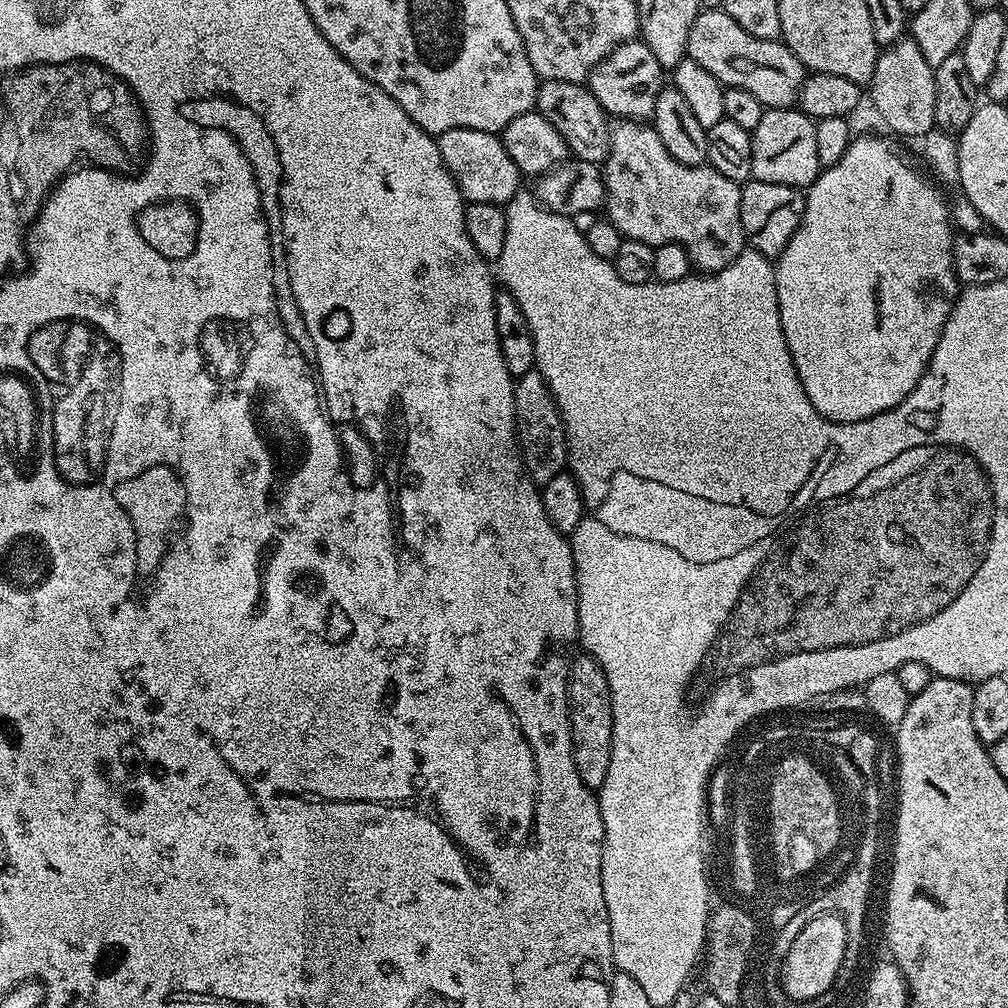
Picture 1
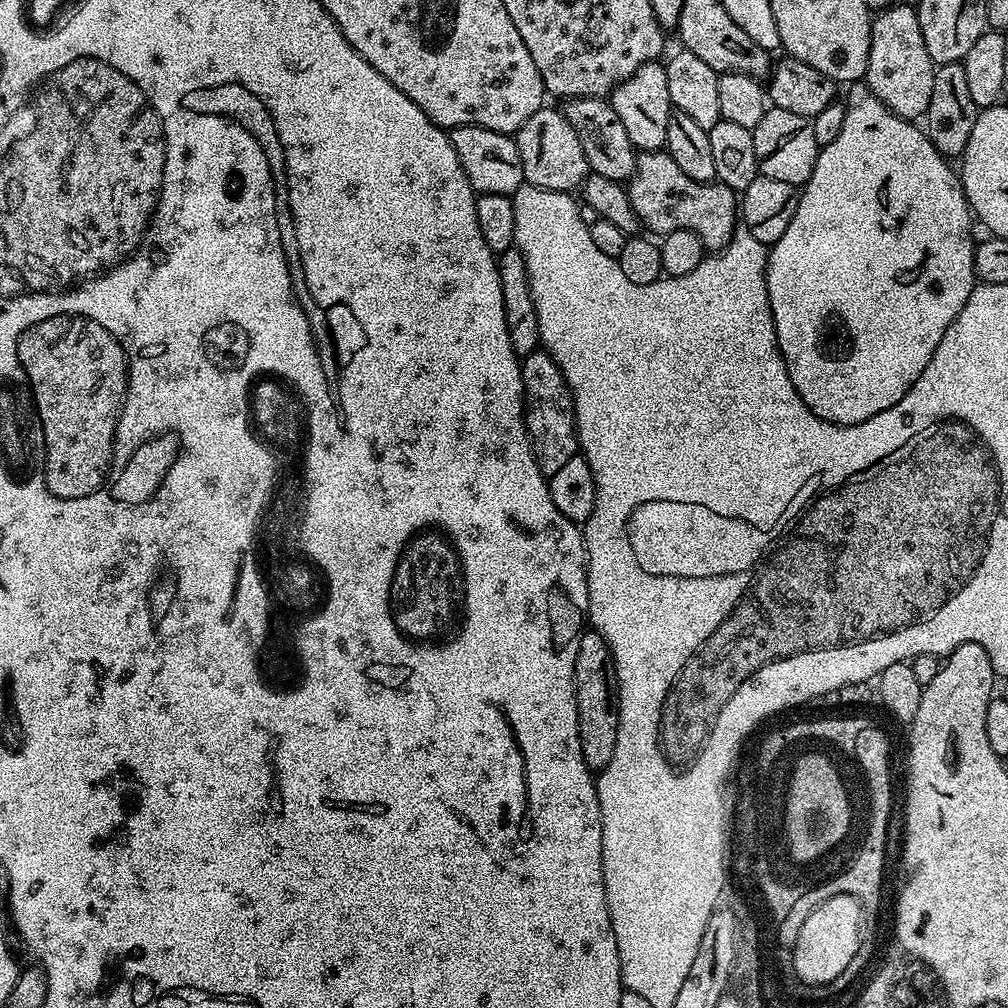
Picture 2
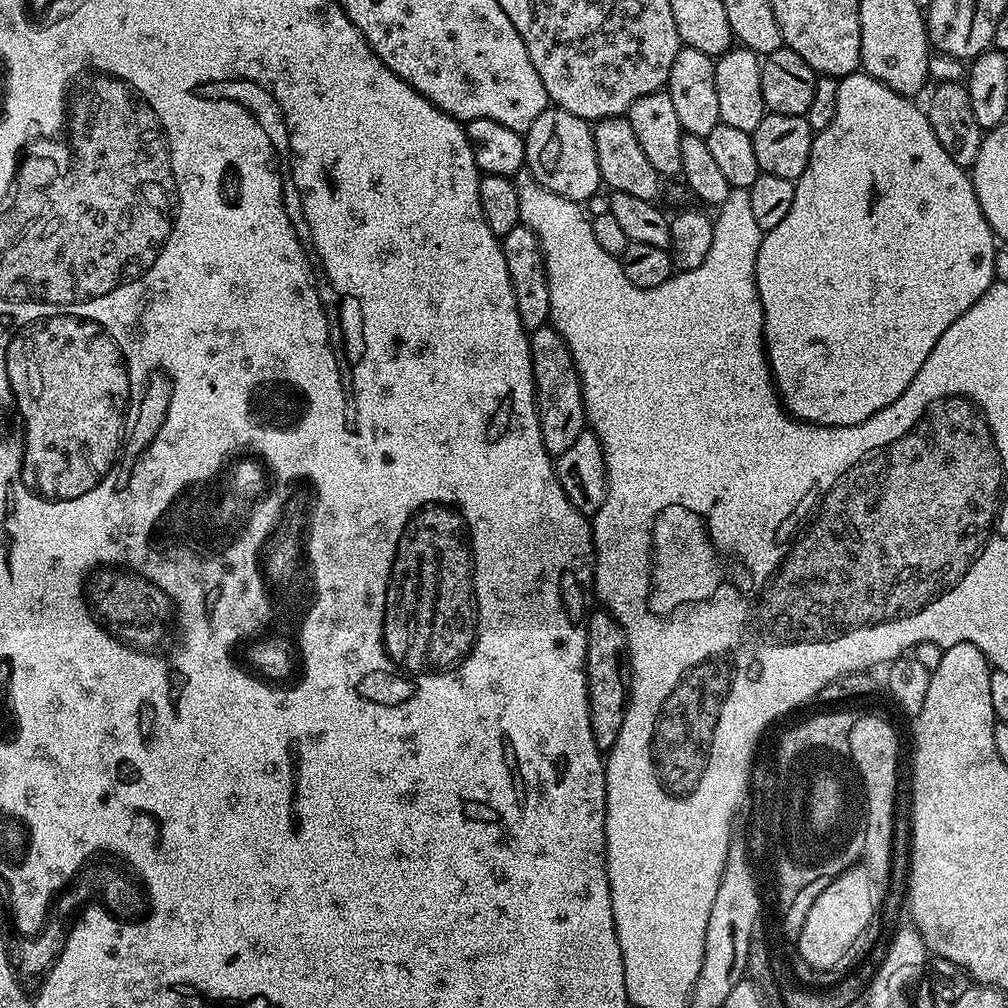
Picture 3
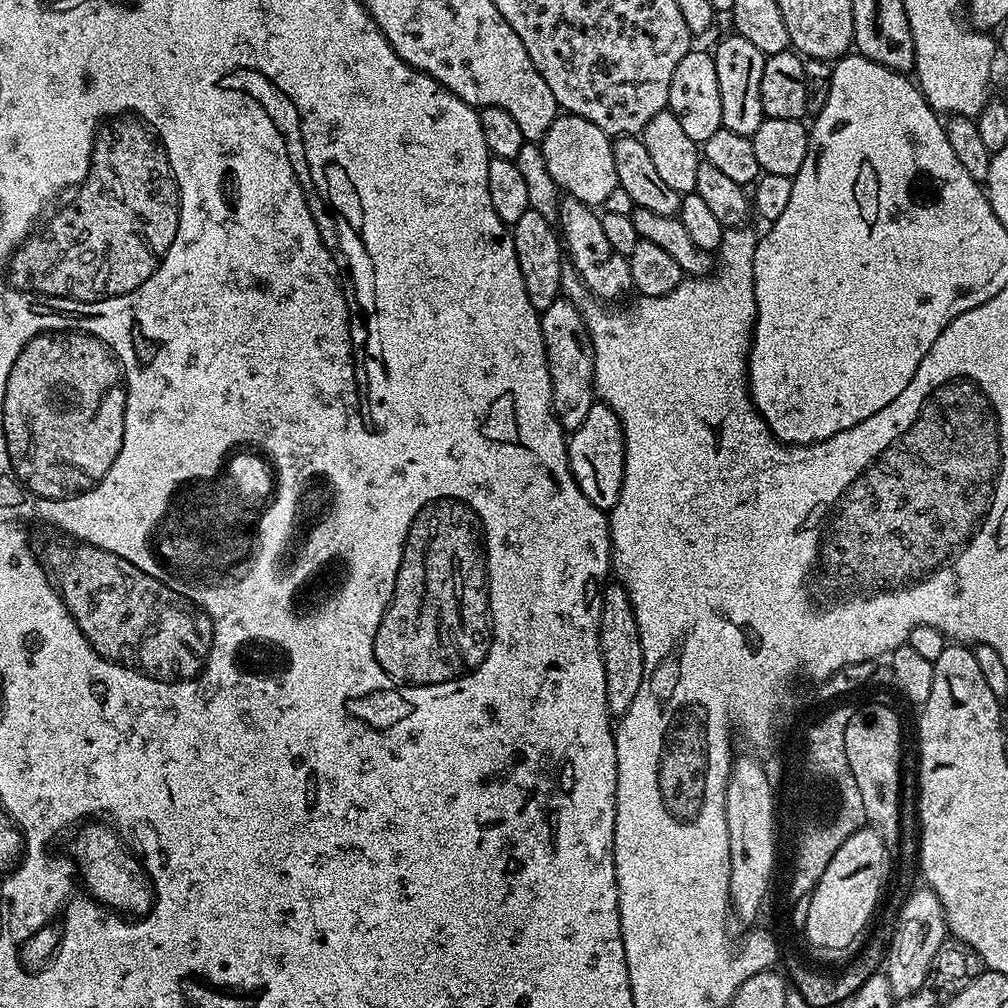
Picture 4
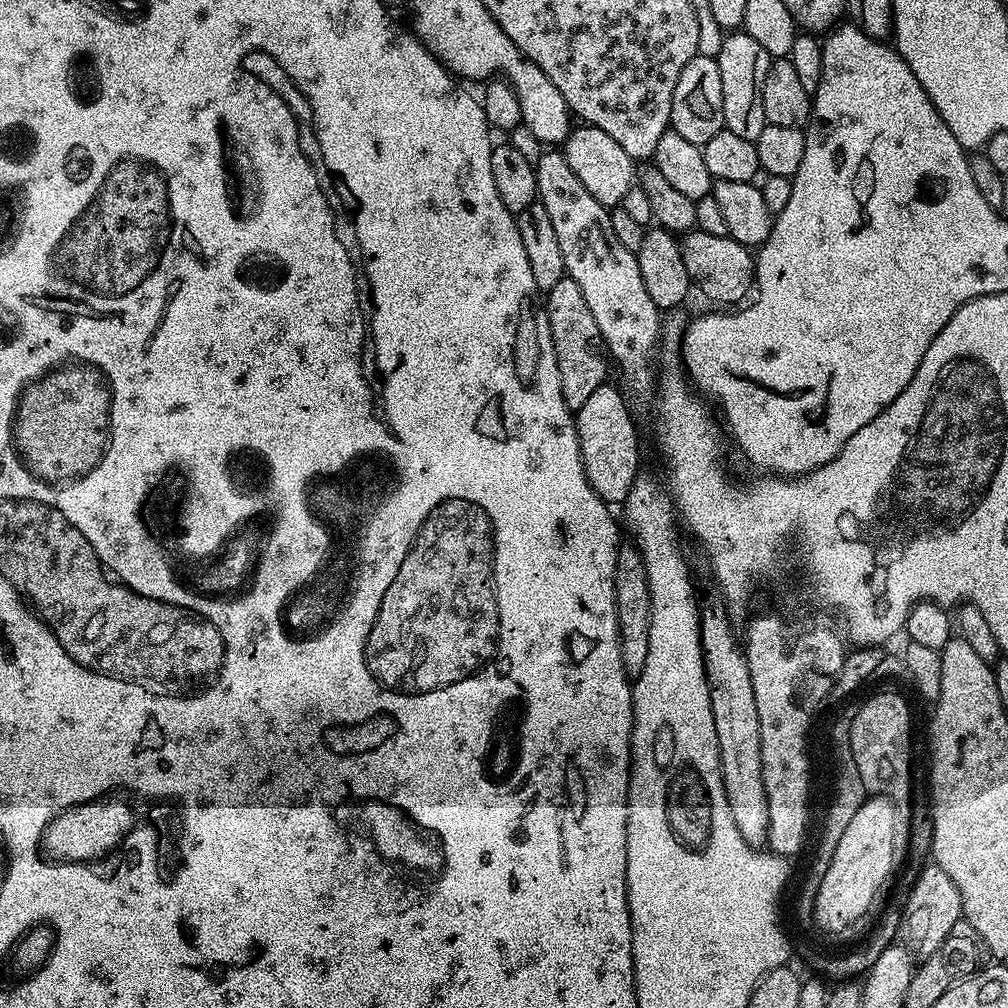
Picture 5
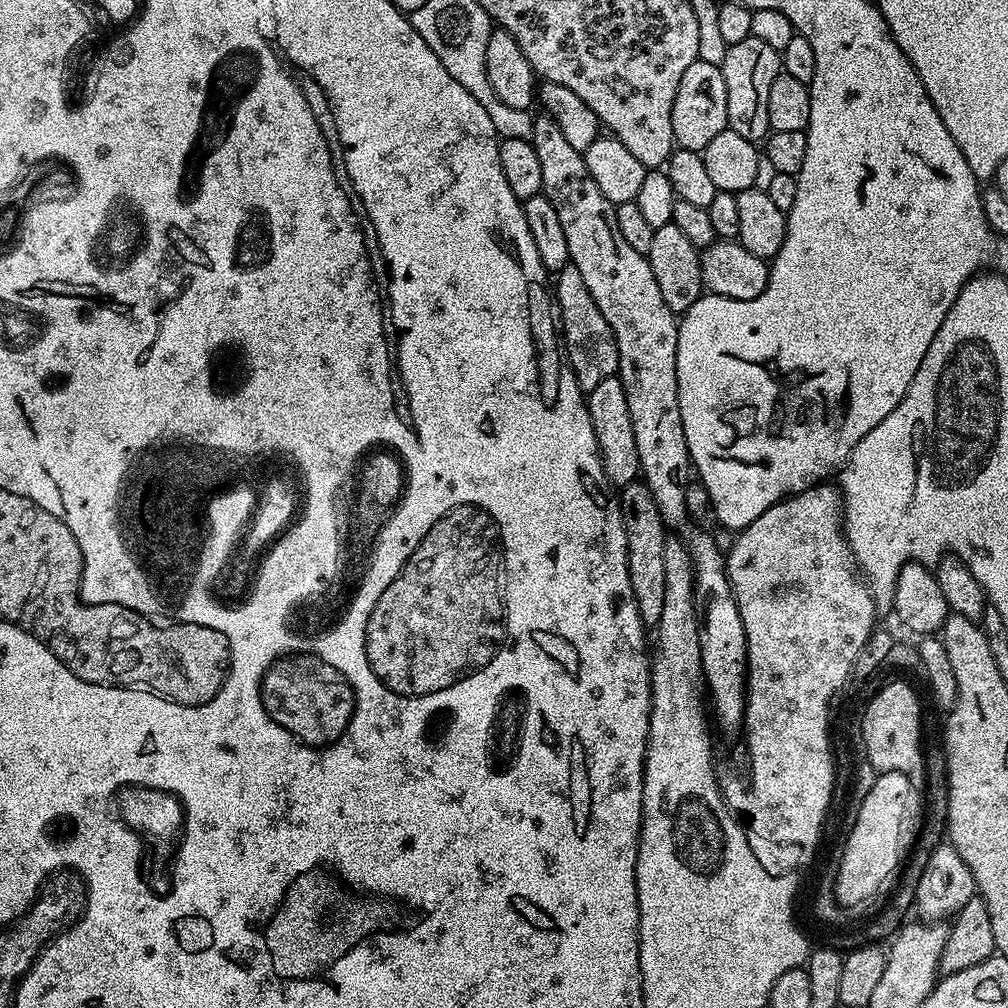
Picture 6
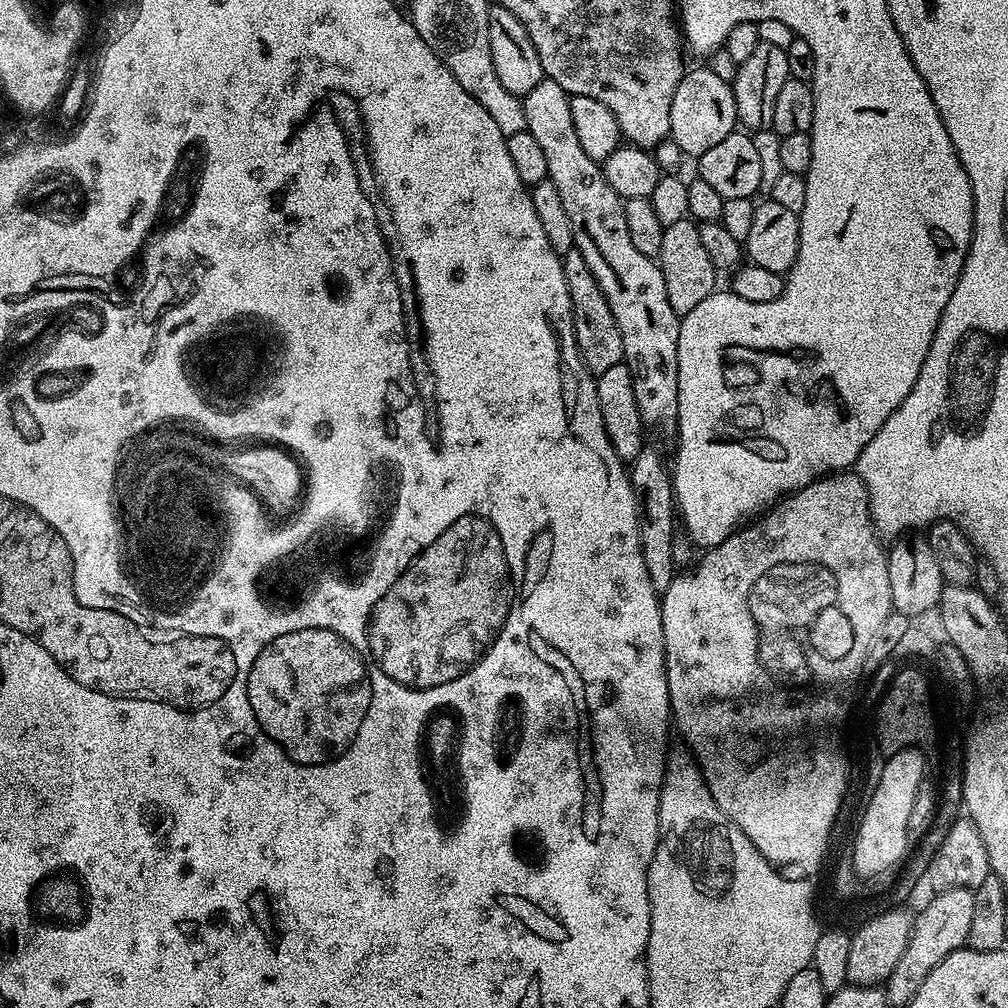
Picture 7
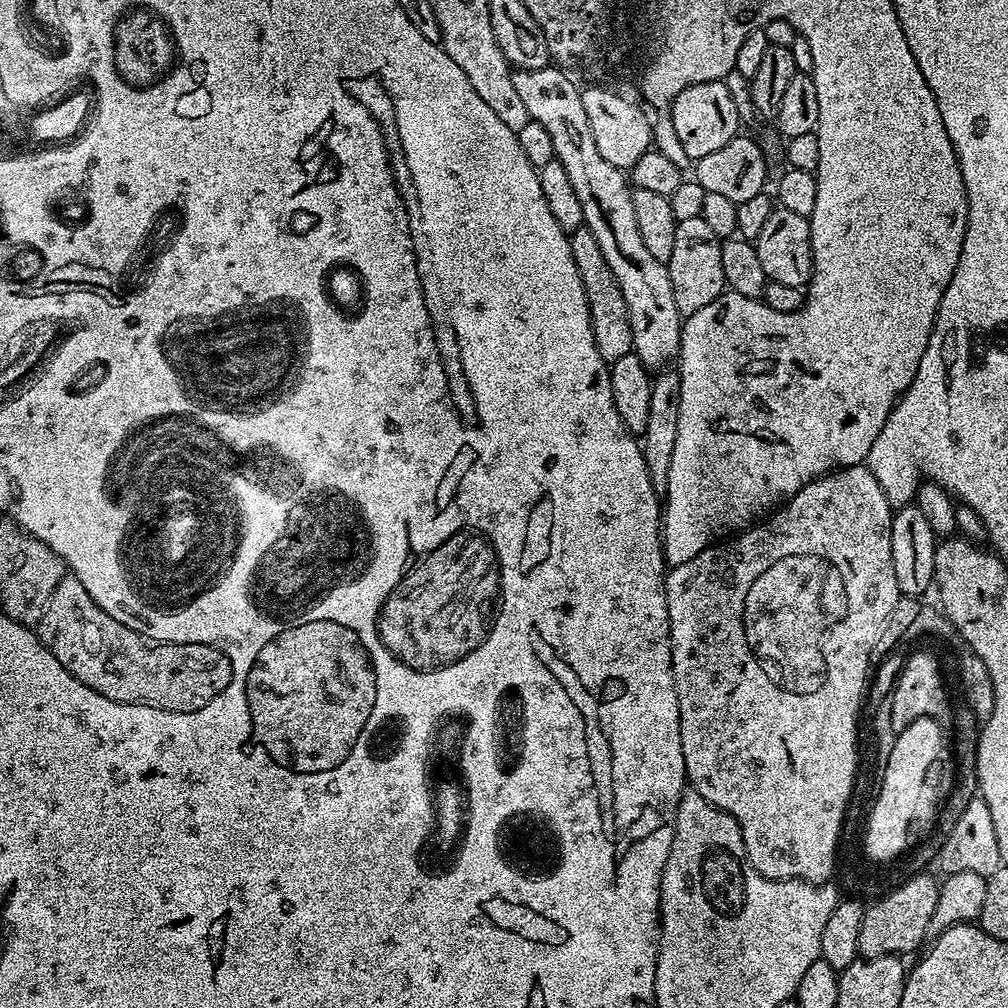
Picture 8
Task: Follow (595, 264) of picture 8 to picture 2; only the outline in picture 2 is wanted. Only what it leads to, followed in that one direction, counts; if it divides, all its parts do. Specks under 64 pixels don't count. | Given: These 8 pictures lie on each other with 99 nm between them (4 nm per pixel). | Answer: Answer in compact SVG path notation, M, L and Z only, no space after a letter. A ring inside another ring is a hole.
M537 350L520 361L524 383L524 425L532 439L532 449L545 477L553 476L565 462L578 454L576 439L576 412L572 391L554 358L548 352Z

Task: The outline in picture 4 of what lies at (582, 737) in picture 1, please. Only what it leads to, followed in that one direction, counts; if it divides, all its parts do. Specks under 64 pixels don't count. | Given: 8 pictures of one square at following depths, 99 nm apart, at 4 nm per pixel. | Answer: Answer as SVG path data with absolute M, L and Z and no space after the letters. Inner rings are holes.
M618 582L609 583L600 598L600 653L606 670L608 711L619 718L630 710L630 702L634 702L634 694L638 694L638 686L642 686L644 659L632 603L628 592Z

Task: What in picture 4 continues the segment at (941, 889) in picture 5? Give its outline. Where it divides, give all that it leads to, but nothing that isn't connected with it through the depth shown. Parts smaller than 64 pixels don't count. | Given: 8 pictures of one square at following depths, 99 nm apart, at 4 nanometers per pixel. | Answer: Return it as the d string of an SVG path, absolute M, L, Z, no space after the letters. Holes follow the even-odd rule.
M917 887L900 905L892 930L892 942L888 945L886 975L896 1000L902 1000L914 994L929 983L934 954L938 954L938 950L945 947L944 936L948 935L948 923L944 921L942 902L932 893L931 888Z

